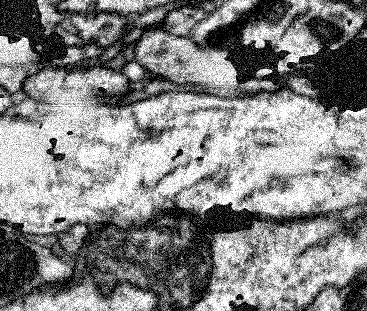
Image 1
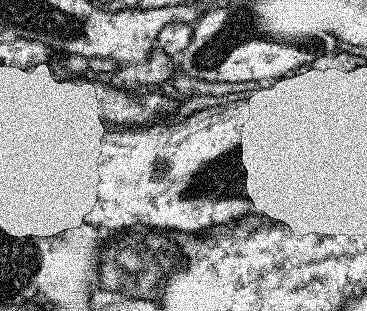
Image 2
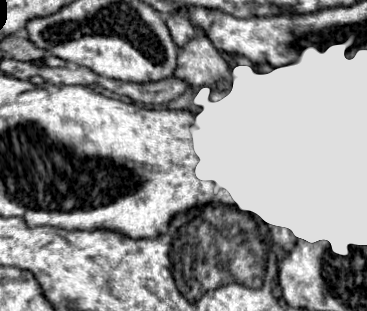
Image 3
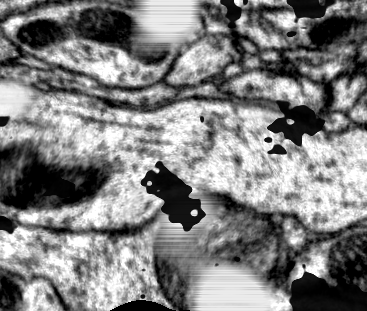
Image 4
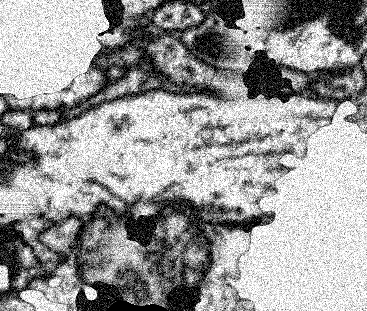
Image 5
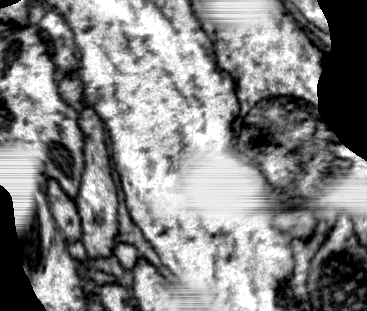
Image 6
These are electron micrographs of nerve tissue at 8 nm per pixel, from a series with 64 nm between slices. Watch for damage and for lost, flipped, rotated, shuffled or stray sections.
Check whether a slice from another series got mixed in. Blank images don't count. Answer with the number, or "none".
none

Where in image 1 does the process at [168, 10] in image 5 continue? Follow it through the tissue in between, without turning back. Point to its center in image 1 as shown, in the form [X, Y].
[180, 20]

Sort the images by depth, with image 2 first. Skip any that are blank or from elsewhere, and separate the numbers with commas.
2, 3, 4, 1, 6, 5

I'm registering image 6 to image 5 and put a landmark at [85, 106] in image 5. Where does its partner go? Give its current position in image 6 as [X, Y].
[170, 274]

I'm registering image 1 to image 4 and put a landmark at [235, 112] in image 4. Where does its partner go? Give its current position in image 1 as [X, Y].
[133, 118]

